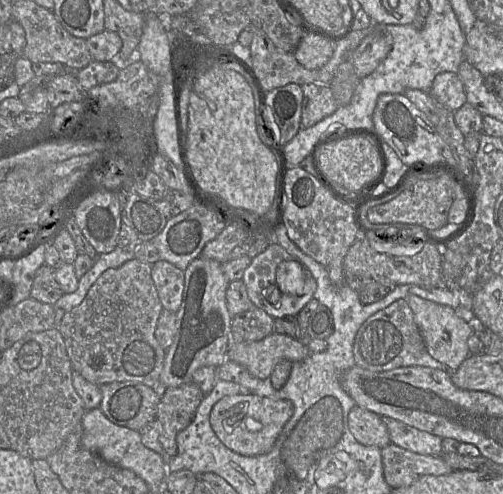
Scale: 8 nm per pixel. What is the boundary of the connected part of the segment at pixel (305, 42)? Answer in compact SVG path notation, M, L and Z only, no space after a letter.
M303 34L294 51L296 60L306 69L323 68L331 59L335 43L314 34Z

